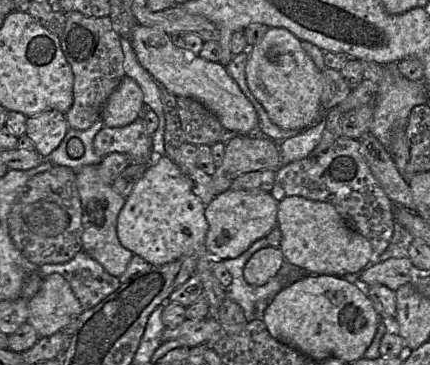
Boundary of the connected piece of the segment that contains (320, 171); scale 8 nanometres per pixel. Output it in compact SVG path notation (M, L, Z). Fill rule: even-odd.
M340 136L319 156L283 165L276 171L270 194L277 202L288 196L301 196L332 204L347 225L370 242L375 255L382 254L390 244L395 223L394 203L373 176L357 139Z

